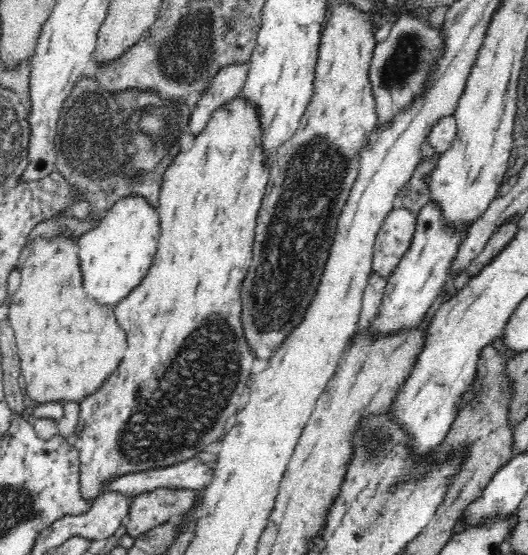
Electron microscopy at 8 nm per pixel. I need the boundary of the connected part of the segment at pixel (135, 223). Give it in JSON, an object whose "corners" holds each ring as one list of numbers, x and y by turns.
{"corners":[[127,194,117,200,109,209,108,216,102,220,102,224,87,231,80,238,77,238,78,245,78,266,82,273,82,282,85,296,90,303,96,302,96,307,114,309,118,302,126,298,131,290,140,284,146,276,148,269,152,266,156,254,161,233,160,218,156,208,142,197]]}

